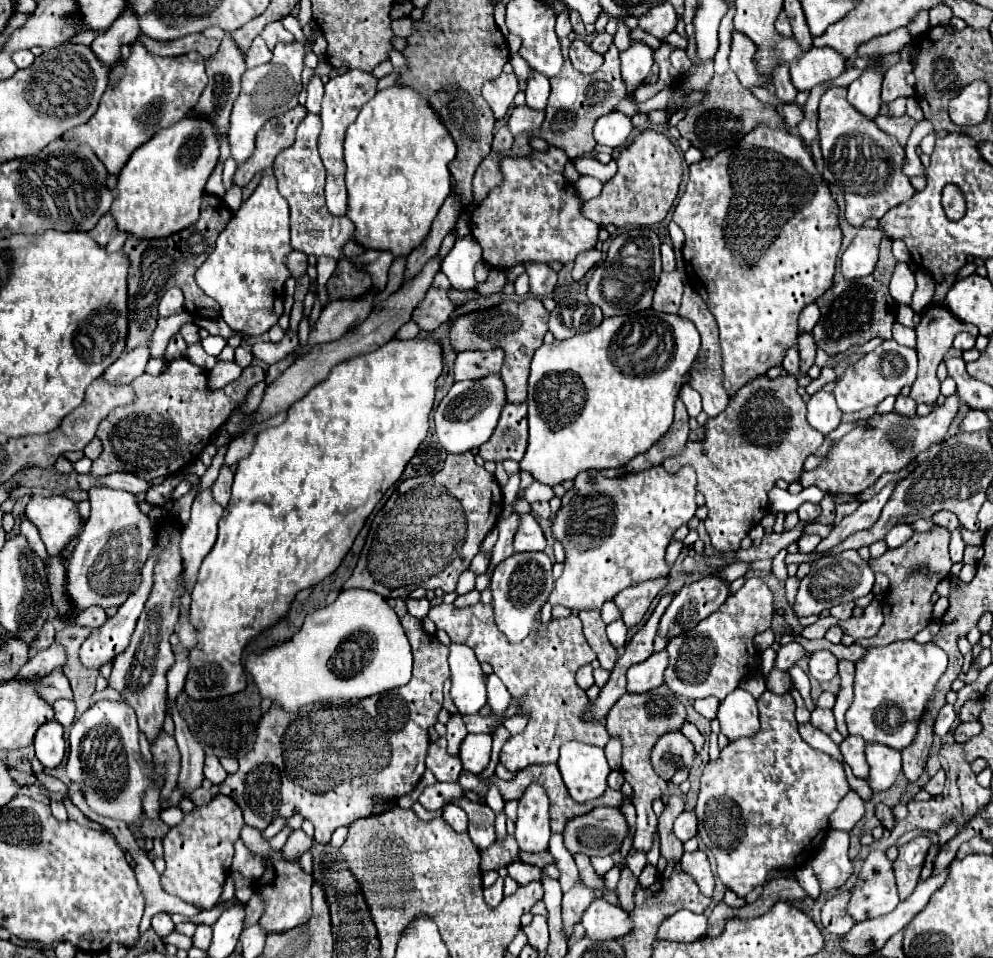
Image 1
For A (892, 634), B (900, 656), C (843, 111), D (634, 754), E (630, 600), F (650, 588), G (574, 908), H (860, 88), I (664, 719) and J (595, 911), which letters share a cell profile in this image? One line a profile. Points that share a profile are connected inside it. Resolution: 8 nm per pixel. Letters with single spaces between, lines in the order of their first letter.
A
B
C
D I
E F
G
H
J

